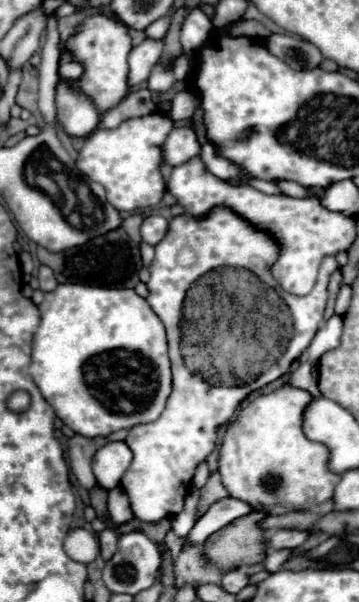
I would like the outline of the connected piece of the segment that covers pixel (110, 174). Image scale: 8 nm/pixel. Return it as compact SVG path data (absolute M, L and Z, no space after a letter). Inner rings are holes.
M160 112L124 120L114 130L98 128L86 138L82 150L78 152L76 168L94 182L100 182L106 188L108 202L120 212L156 206L164 196L164 180L160 172L162 144L172 128L174 122L168 118L168 114Z

